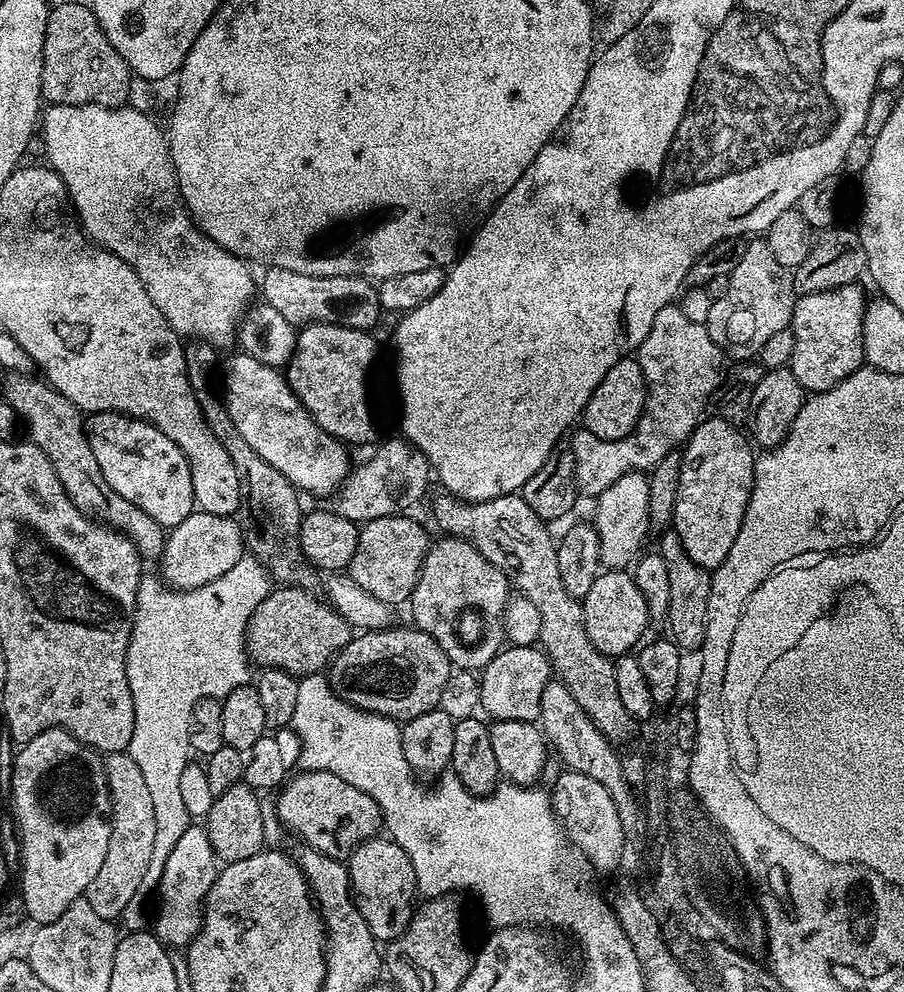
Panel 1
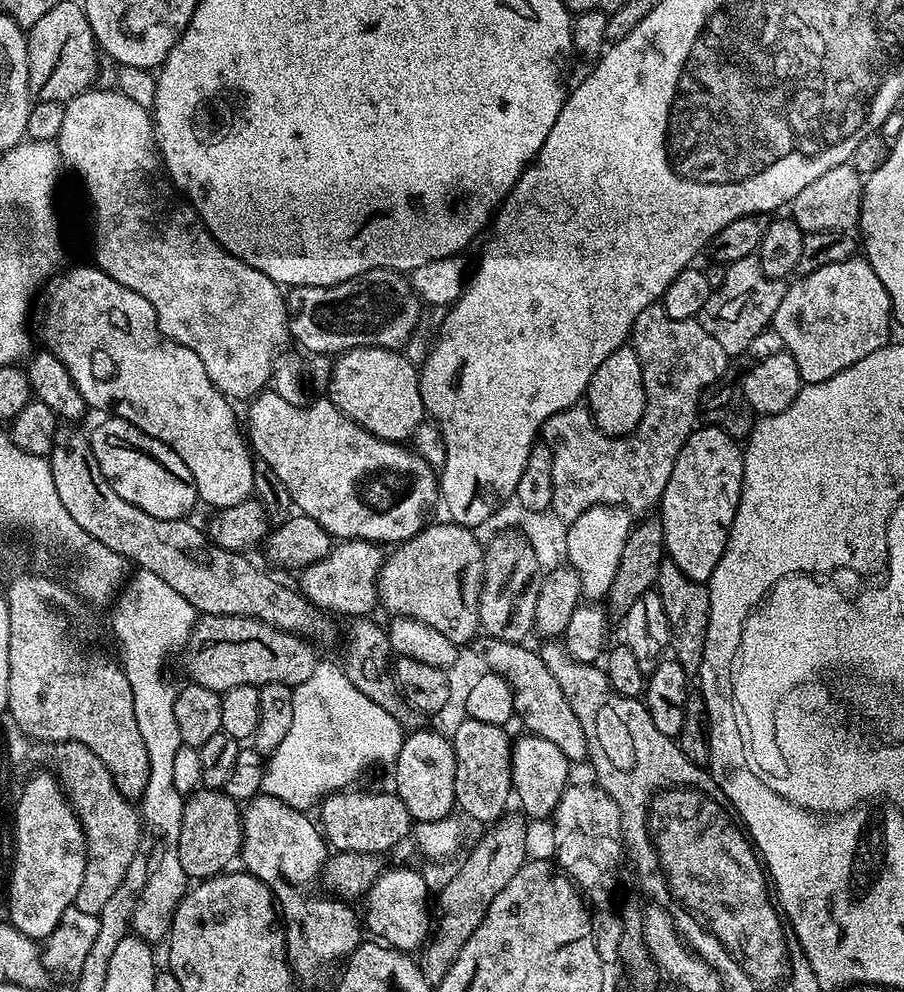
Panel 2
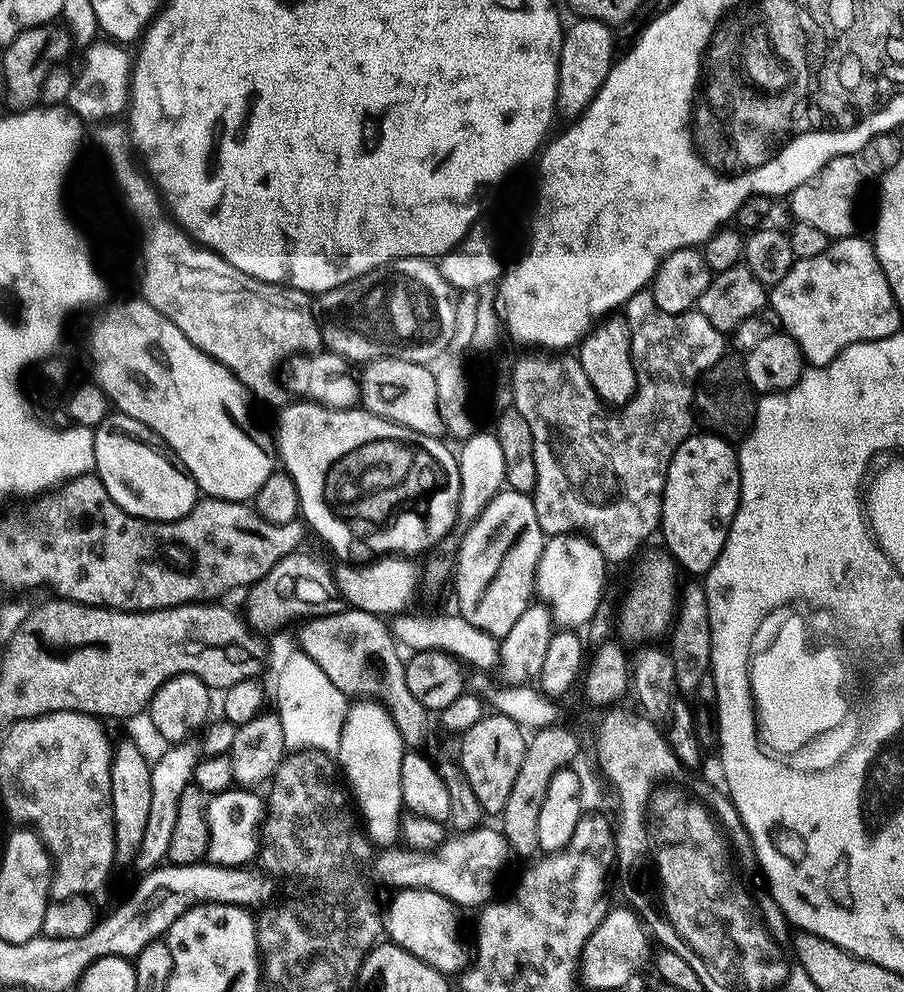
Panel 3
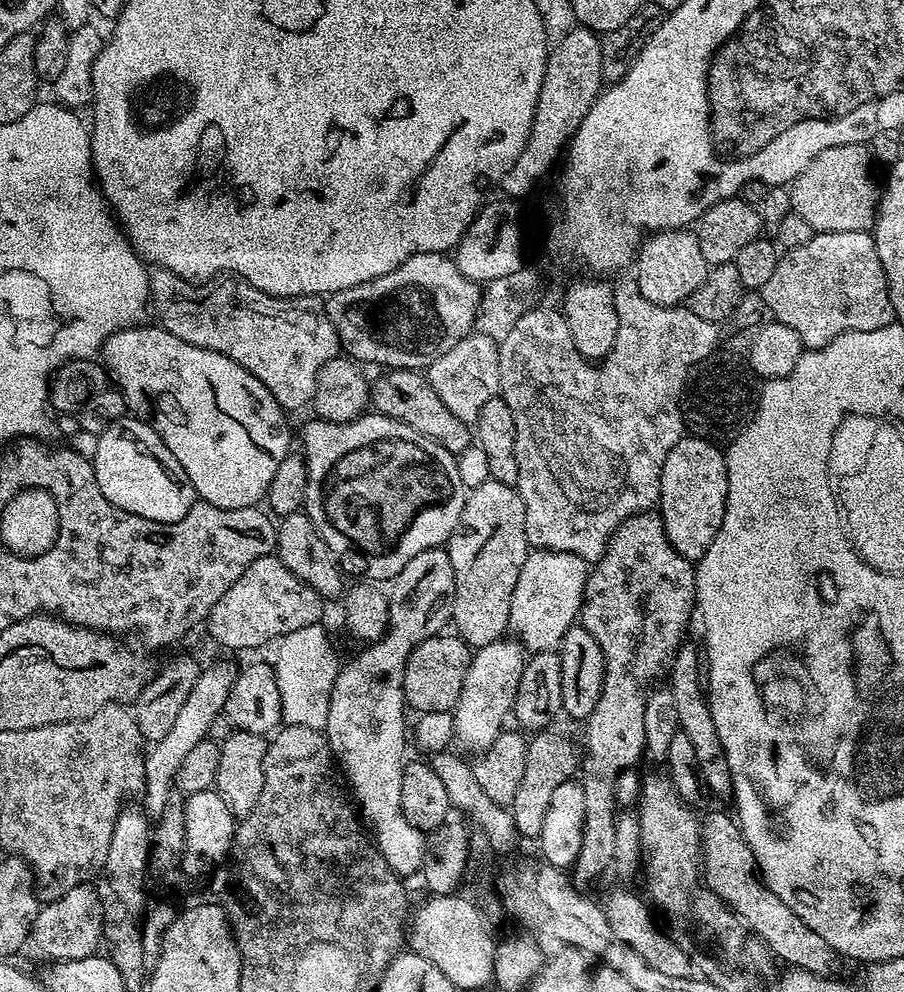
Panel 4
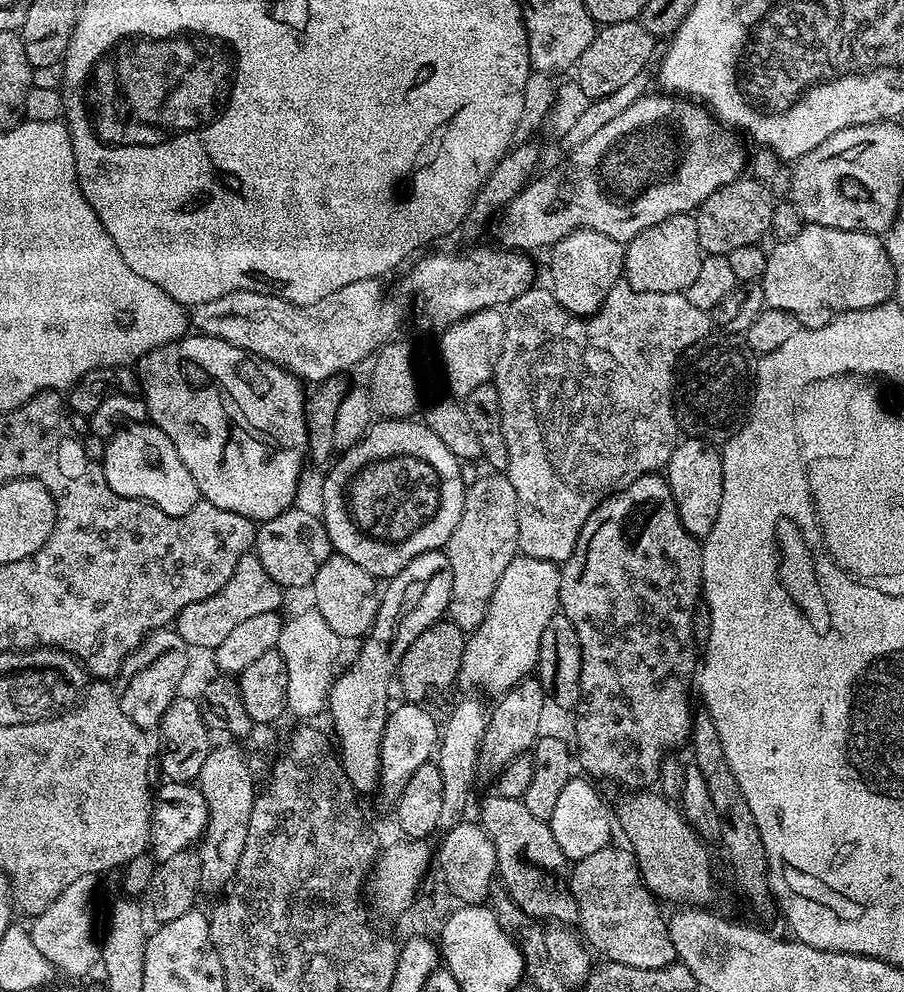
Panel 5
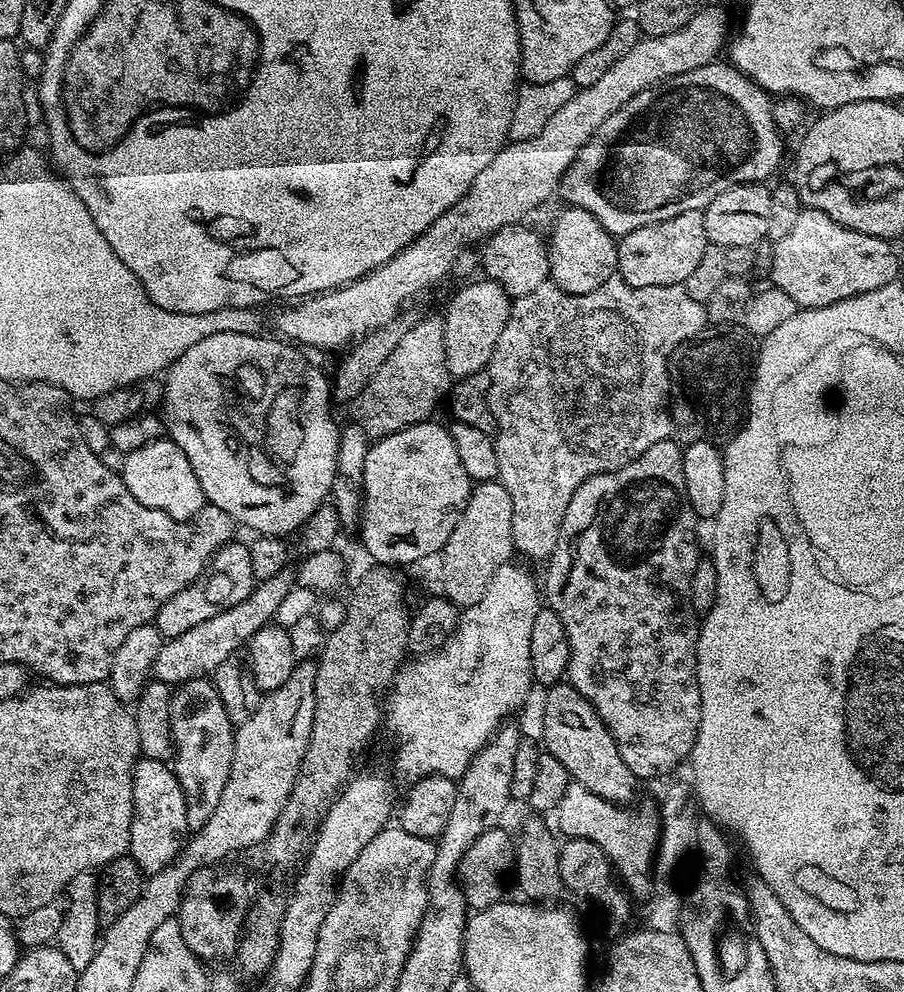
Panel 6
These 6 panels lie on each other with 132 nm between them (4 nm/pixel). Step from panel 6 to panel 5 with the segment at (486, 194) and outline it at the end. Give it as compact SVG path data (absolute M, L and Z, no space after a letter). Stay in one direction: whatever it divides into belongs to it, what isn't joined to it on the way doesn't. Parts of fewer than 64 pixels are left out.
M380 280L350 282L350 286L342 286L342 290L330 294L330 298L322 298L322 302L313 304L292 304L277 296L267 296L265 292L231 292L214 302L195 305L190 312L190 324L197 333L217 336L263 360L279 364L301 381L319 382L347 373L347 368L362 363L368 355L371 357L397 335L400 308L384 297L382 285Z

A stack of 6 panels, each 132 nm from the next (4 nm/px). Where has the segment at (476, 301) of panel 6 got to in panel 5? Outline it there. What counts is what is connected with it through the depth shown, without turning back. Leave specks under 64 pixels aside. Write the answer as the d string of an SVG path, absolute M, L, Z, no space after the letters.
M500 308L478 310L466 318L457 320L440 336L440 360L444 363L444 380L453 397L463 398L470 390L489 383L493 379L498 354L504 341L504 314Z

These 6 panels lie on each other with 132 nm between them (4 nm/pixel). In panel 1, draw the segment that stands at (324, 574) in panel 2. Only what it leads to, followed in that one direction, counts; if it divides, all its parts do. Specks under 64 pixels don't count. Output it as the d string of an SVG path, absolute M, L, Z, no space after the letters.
M393 514L374 518L367 521L360 528L360 541L358 550L354 552L354 558L346 572L354 582L380 600L381 605L394 606L411 601L412 591L420 581L420 567L430 547L430 539L424 533L424 528L416 520L408 516Z

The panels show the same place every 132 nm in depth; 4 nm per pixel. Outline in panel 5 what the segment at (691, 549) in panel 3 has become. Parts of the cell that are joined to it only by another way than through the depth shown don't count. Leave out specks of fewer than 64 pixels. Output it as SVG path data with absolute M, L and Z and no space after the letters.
M681 439L668 459L666 479L674 494L682 526L691 536L708 536L710 530L714 530L714 522L718 522L718 510L722 506L721 449L707 440Z

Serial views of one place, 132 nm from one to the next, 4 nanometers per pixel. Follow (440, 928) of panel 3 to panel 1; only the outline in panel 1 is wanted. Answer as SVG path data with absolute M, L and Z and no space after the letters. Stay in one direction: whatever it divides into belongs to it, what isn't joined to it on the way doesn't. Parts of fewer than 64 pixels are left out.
M373 838L364 844L359 844L356 849L347 857L348 879L352 881L352 894L356 901L356 908L366 918L366 926L370 926L372 935L380 942L391 942L399 940L400 935L408 929L408 923L412 920L414 903L412 899L417 899L418 889L416 887L416 875L414 866L396 841L391 838Z

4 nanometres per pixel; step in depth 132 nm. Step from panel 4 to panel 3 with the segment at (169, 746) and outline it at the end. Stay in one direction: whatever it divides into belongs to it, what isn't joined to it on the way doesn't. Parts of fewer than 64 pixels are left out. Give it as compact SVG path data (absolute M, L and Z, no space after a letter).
M177 743L169 752L154 760L150 774L150 818L146 821L146 834L142 837L142 846L136 851L134 865L140 874L159 868L168 860L170 838L174 834L174 822L178 822L178 802L182 799L182 790L193 783L196 774L198 756L195 751L188 752L189 745Z

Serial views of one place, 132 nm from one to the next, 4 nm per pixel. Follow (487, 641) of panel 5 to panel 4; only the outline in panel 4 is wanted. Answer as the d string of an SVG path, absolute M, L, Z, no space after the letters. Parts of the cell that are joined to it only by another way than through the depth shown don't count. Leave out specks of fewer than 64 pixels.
M529 551L526 562L522 562L522 574L518 574L518 586L514 586L508 619L511 635L529 653L553 651L566 630L577 623L589 571L589 565L578 554Z

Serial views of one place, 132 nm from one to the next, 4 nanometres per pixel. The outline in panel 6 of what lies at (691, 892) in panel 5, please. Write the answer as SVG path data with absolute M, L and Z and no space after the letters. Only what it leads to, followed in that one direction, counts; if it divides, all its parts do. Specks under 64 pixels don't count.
M567 682L553 684L547 692L548 697L544 700L543 751L558 758L558 762L566 766L569 777L575 783L586 786L586 790L598 794L598 798L606 798L606 802L611 804L631 805L638 781L630 766L622 762L622 754L618 754L618 746L610 730L594 706L590 706L590 702Z

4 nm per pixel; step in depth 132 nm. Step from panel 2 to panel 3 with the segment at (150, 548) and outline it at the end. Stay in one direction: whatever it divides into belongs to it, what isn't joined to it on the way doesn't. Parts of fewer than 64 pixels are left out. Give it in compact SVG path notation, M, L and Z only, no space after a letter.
M351 606L334 614L309 616L301 624L304 625L296 632L296 640L300 643L297 644L299 651L304 652L314 662L318 662L322 674L326 674L326 678L330 678L330 682L334 682L334 686L338 686L338 690L342 690L344 696L375 701L388 711L409 749L423 749L425 747L423 744L427 742L428 735L432 732L432 722L428 718L430 712L422 706L422 702L418 702L418 698L414 698L414 694L410 694L410 686L404 673L406 660L403 655L400 657L401 649L398 647L393 629L389 625L387 628L384 625L387 623L381 617Z

